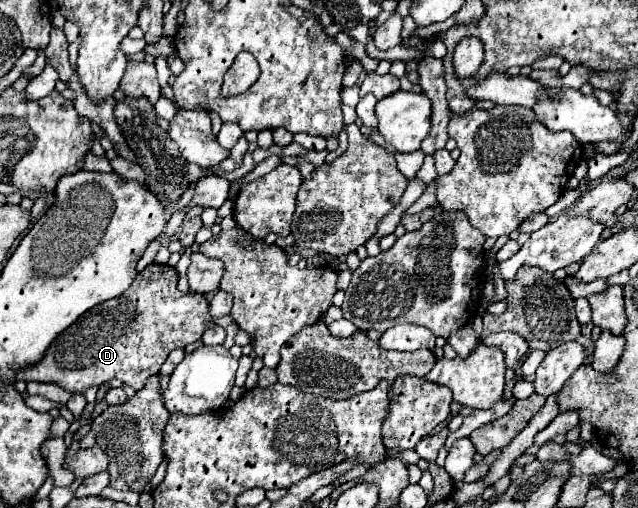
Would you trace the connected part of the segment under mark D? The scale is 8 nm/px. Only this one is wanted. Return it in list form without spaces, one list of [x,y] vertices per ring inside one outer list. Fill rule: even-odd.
[[[152,263],[136,275],[134,283],[130,285],[130,289],[124,295],[120,295],[116,299],[108,299],[108,301],[92,307],[74,323],[74,329],[70,325],[62,335],[58,335],[58,339],[48,347],[44,359],[38,365],[20,371],[18,379],[26,381],[26,383],[28,381],[56,383],[70,393],[84,393],[86,389],[98,387],[108,379],[120,379],[138,391],[146,385],[146,379],[150,375],[156,375],[160,371],[160,367],[166,361],[170,351],[184,349],[188,343],[198,341],[202,337],[202,333],[214,325],[216,323],[212,321],[212,317],[208,313],[208,301],[204,299],[204,295],[202,293],[184,295],[182,291],[178,291],[176,269],[170,265]]]

